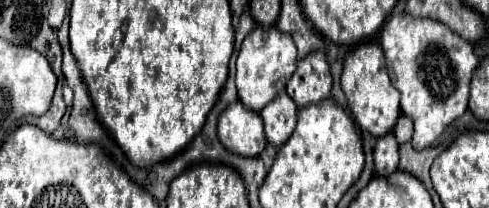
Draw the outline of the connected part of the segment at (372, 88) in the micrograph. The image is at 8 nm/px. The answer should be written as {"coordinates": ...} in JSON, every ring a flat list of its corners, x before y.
{"coordinates":[[362,43,344,59,342,89,346,93,352,115,362,131,368,131,374,137,382,137,394,129,400,117,400,93,388,77,386,61,378,43]]}

